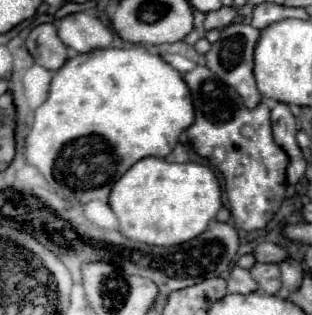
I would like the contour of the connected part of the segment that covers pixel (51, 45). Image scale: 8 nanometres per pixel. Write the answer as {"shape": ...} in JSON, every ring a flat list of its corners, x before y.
{"shape":[[54,24,36,26,28,36,26,46,36,64,48,70,58,70,68,60,68,48,64,46,64,42,60,42]]}

